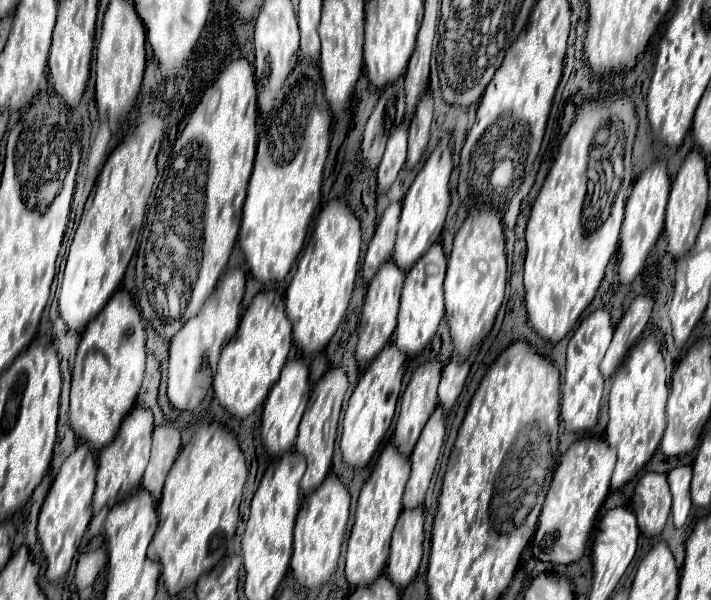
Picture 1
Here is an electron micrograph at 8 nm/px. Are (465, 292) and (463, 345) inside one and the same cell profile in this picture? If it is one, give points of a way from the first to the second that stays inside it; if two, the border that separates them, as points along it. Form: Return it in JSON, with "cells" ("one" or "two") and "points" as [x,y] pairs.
{"cells":"one","points":[[462,337]]}

